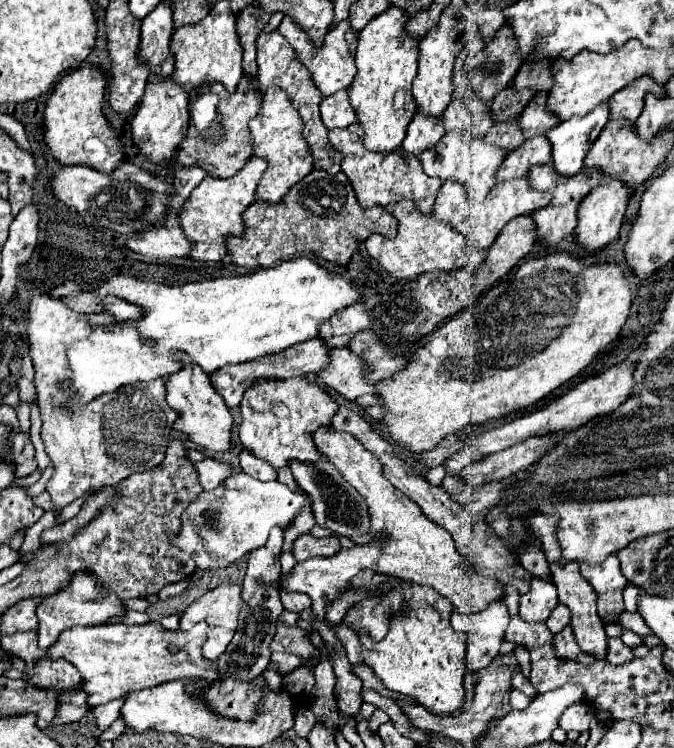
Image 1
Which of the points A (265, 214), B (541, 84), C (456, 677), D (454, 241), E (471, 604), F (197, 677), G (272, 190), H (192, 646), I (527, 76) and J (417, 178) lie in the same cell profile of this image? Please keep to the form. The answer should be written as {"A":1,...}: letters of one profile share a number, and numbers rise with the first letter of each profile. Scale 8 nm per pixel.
{"A":1,"B":2,"C":3,"D":4,"E":5,"F":6,"G":7,"H":6,"I":2,"J":8}

